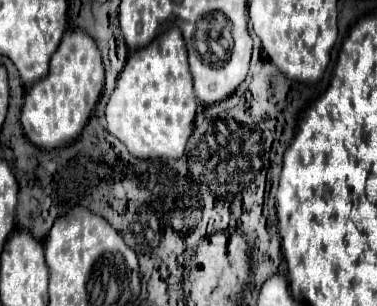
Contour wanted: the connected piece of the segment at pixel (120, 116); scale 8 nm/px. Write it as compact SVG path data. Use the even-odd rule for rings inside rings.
M178 28L164 30L148 48L130 54L106 106L106 130L136 158L182 158L194 130L198 100L186 58L186 44Z

